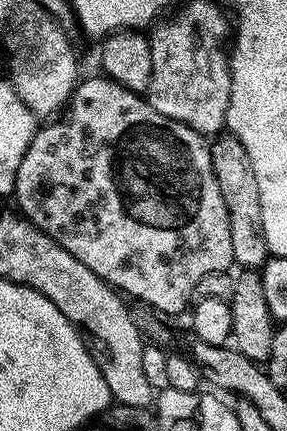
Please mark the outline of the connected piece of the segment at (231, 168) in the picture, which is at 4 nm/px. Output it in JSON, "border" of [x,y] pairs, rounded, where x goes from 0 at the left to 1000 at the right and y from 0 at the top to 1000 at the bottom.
{"border":[[[784,309],[739,325],[735,348],[749,420],[763,420],[763,448],[777,448],[777,466],[791,476],[798,497],[805,587],[815,613],[840,624],[906,624],[923,617],[923,606],[941,599],[941,589],[916,541],[916,485],[902,476],[902,420],[889,420],[889,392],[875,392],[861,346],[847,346],[833,325]]]}

